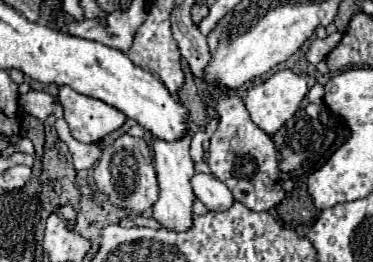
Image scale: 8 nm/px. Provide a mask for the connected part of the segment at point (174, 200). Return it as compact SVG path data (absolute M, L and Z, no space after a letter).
M192 131L184 135L180 141L160 141L154 139L154 167L158 173L158 185L160 185L160 197L152 205L152 217L164 227L172 231L188 231L192 227L192 205L196 201L194 189L192 189L192 177L194 177L194 163L188 155Z

